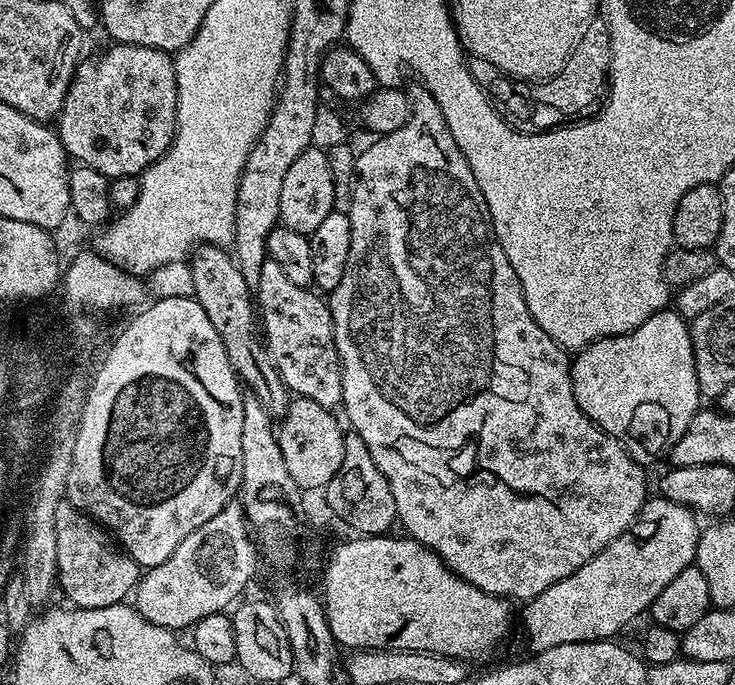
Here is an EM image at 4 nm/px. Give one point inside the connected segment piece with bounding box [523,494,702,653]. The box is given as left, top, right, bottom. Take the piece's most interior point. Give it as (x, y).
(621, 581)

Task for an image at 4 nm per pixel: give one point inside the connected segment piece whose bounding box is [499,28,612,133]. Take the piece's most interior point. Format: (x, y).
(576, 87)

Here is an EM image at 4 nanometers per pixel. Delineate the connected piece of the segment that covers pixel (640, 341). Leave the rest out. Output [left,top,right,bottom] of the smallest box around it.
[572,310,702,462]

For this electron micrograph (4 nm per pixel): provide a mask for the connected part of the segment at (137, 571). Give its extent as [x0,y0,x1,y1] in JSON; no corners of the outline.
[54,503,142,608]

